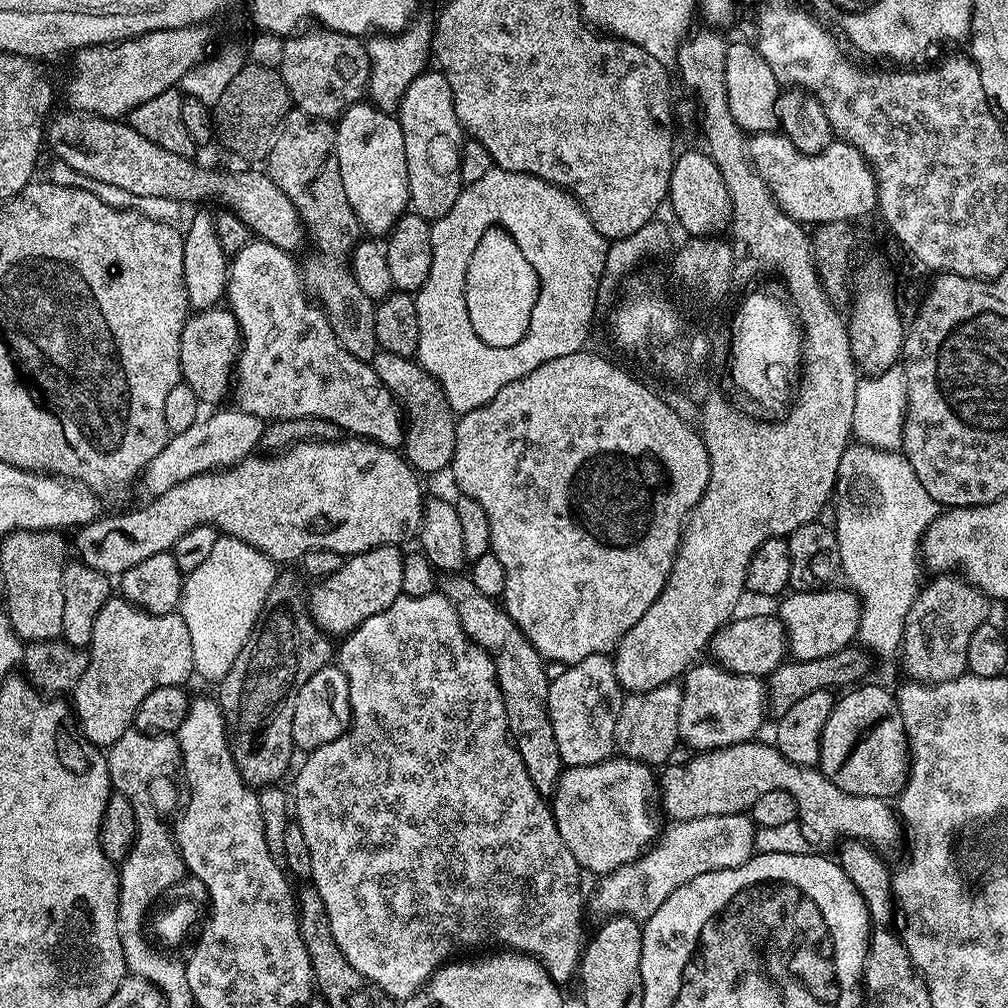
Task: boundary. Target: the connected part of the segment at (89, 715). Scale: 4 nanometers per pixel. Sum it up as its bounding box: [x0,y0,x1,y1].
[70,594,194,746]

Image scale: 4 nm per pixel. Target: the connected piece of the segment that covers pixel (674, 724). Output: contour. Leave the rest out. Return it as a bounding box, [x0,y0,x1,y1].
[615,682,682,766]

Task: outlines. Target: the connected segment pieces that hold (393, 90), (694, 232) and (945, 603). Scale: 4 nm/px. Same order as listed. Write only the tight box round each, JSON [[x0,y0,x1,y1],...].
[[367,19,433,113],[667,151,732,237],[902,574,989,684]]

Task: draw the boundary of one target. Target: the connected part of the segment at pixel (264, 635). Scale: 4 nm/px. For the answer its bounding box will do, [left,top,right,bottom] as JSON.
[218,575,333,786]

